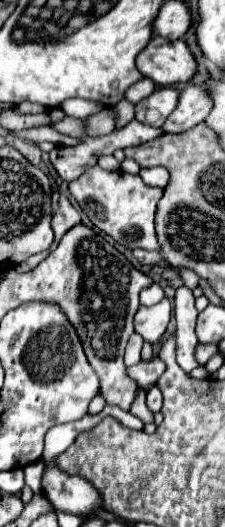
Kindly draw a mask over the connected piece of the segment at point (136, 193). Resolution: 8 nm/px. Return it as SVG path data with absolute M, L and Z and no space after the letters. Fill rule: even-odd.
M95 165L89 167L81 177L73 179L69 183L69 191L81 205L83 213L91 219L91 223L103 233L111 235L119 245L127 249L159 249L159 243L155 239L153 215L163 189L145 185L139 175L131 175L125 171L107 171Z

